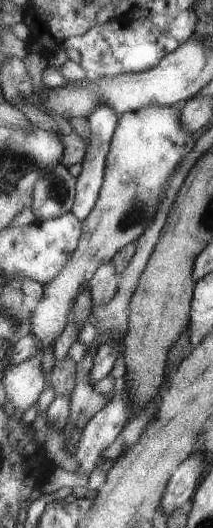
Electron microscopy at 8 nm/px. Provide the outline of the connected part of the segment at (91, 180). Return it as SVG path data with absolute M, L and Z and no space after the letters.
M98 103L98 109L88 117L90 133L90 144L87 146L86 155L81 162L82 171L75 179L75 198L74 205L72 206L72 213L81 221L86 219L86 216L93 210L100 197L101 187L105 181L105 170L108 165L108 155L110 149L110 142L113 141L114 130L117 129L117 123L120 120L117 116L117 111L114 111L110 105L106 103Z

